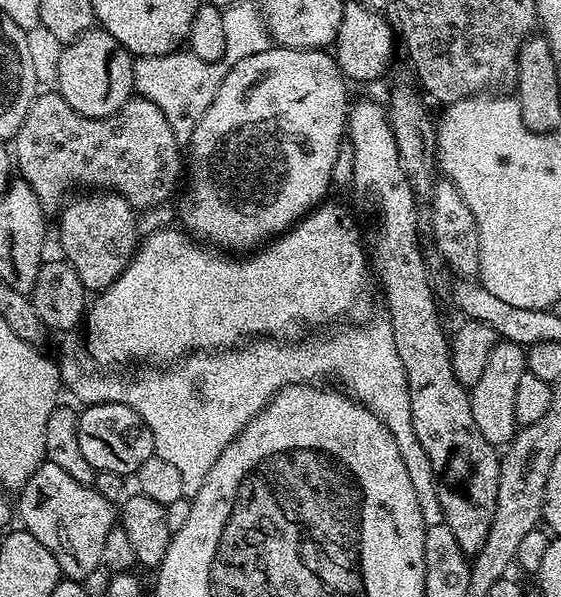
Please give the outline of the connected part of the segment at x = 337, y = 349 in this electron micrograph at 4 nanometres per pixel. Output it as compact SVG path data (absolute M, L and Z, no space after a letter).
M389 320L370 321L367 325L362 325L359 329L342 329L339 333L334 333L331 337L322 337L319 341L299 340L297 343L283 343L281 340L273 337L264 337L261 339L250 339L245 342L244 347L235 347L229 351L199 351L191 353L188 357L183 357L181 361L175 361L162 367L146 367L143 373L138 373L134 377L134 381L125 381L122 377L113 377L110 371L95 371L93 368L85 369L82 361L78 358L78 349L80 353L80 345L74 341L66 341L62 345L62 361L60 360L60 372L62 375L63 386L74 392L74 397L78 401L82 401L83 406L87 405L103 405L104 403L124 403L128 407L132 407L132 411L136 411L136 415L140 415L140 419L144 419L144 423L148 427L148 431L152 431L152 439L154 440L154 456L164 459L167 463L180 471L180 479L184 479L184 491L182 496L187 499L193 499L200 491L200 487L204 483L204 479L208 475L208 471L212 471L212 463L216 463L216 459L220 459L220 455L224 451L224 447L228 447L232 443L232 439L236 439L242 434L242 429L256 414L272 400L280 390L289 385L304 385L307 383L321 382L321 377L335 377L336 380L342 381L341 388L345 390L349 396L358 401L366 409L371 409L378 418L380 418L386 426L392 431L392 435L396 439L396 447L400 447L400 459L404 459L404 467L408 467L408 479L412 479L412 487L416 491L416 499L420 503L420 515L426 521L427 526L441 525L444 518L442 508L440 507L440 499L438 498L438 483L434 476L434 468L428 459L428 455L424 455L424 447L420 447L420 439L416 439L416 431L412 431L412 407L408 399L408 379L404 371L404 363L400 363L400 355L396 351L396 339L392 335L392 327Z

